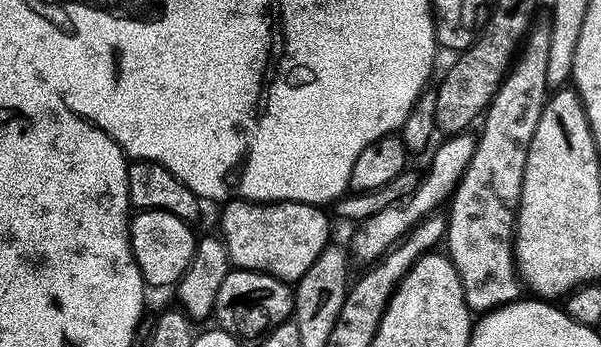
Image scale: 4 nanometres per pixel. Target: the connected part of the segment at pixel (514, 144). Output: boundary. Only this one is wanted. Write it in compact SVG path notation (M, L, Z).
M543 25L524 40L523 50L483 116L485 128L479 131L477 152L447 211L447 255L453 260L465 300L474 313L497 311L522 298L523 284L517 274L515 250L517 210L521 207L531 141L535 141L535 129L539 129L545 105L551 98L547 83L551 35L550 28Z

